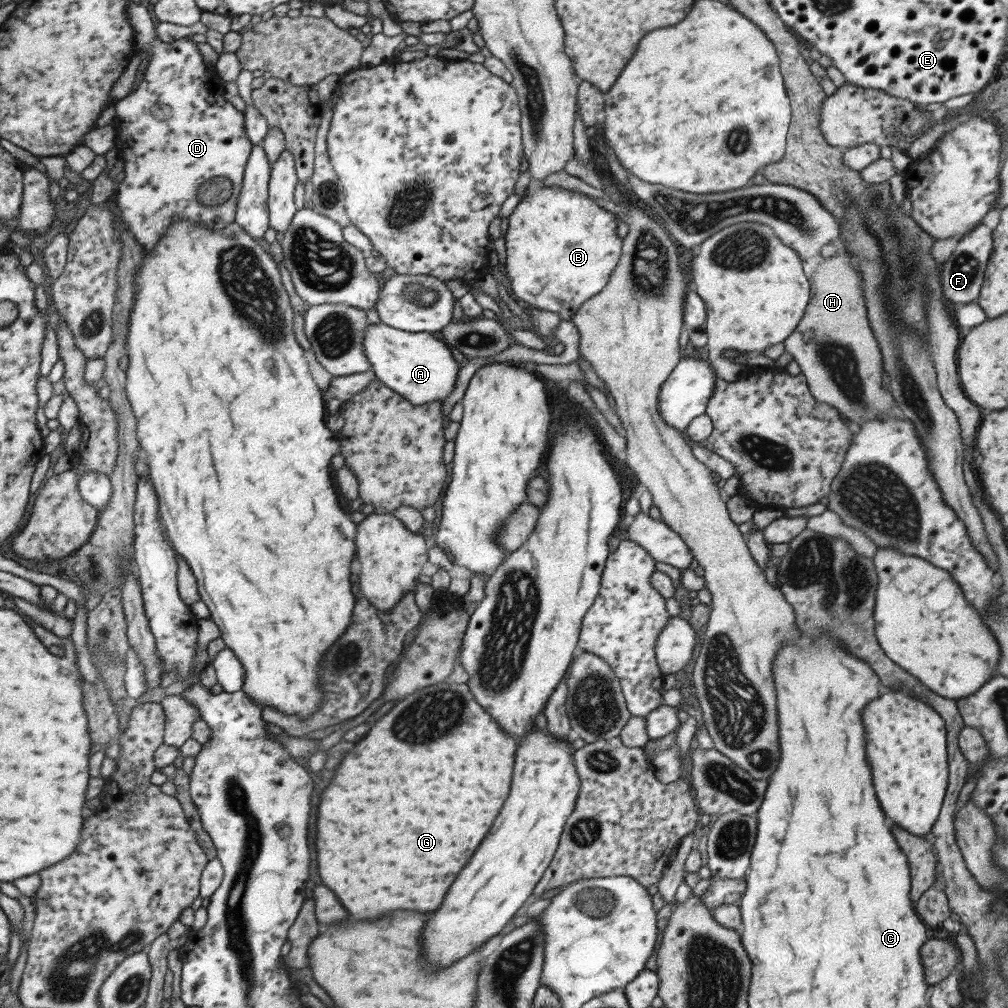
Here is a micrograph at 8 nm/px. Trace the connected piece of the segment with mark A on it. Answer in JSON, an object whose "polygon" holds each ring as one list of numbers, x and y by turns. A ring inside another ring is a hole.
{"polygon":[[381,322,366,324,362,349,374,378,415,406,433,401,441,403,452,391,460,367,453,359,451,350,432,333,410,333]]}

